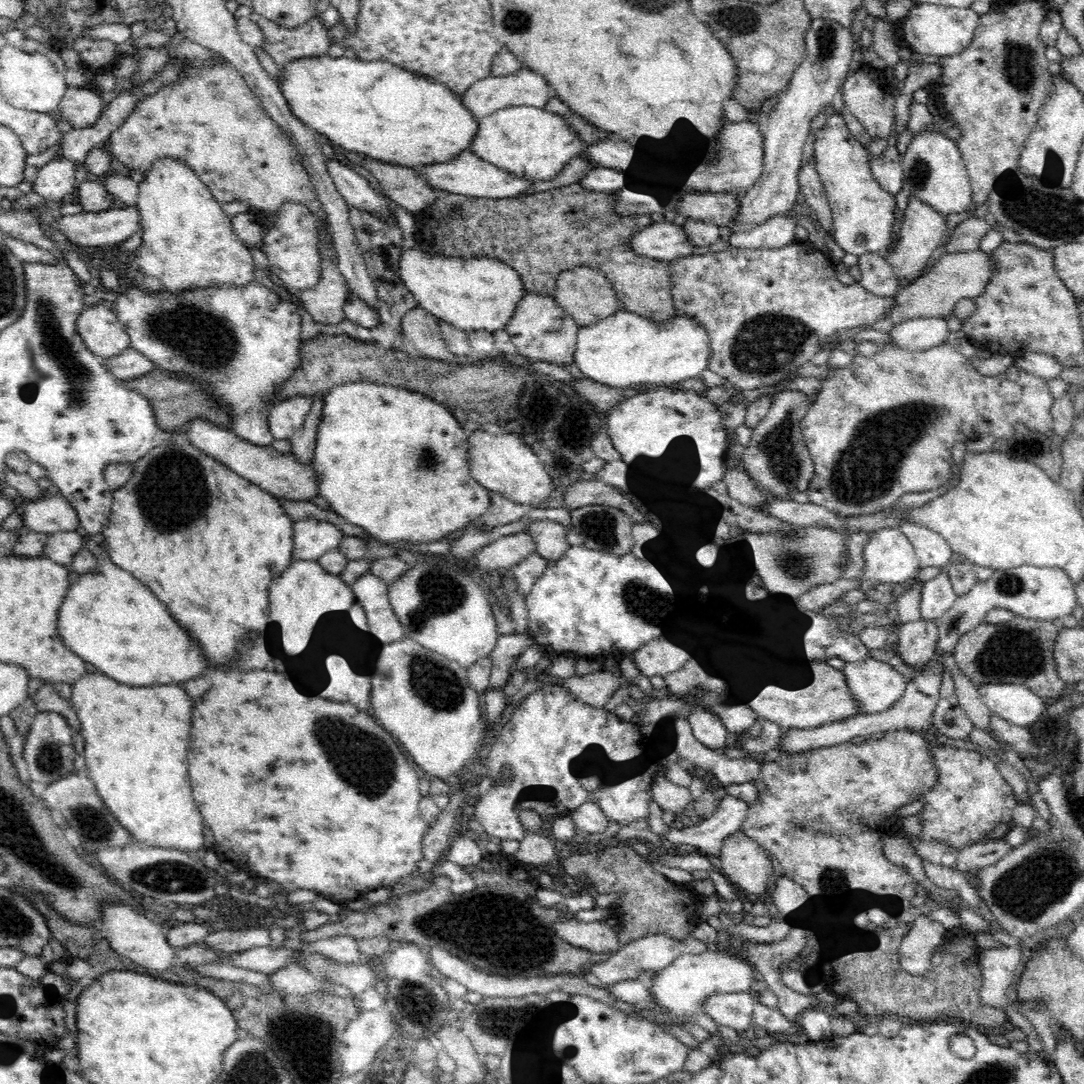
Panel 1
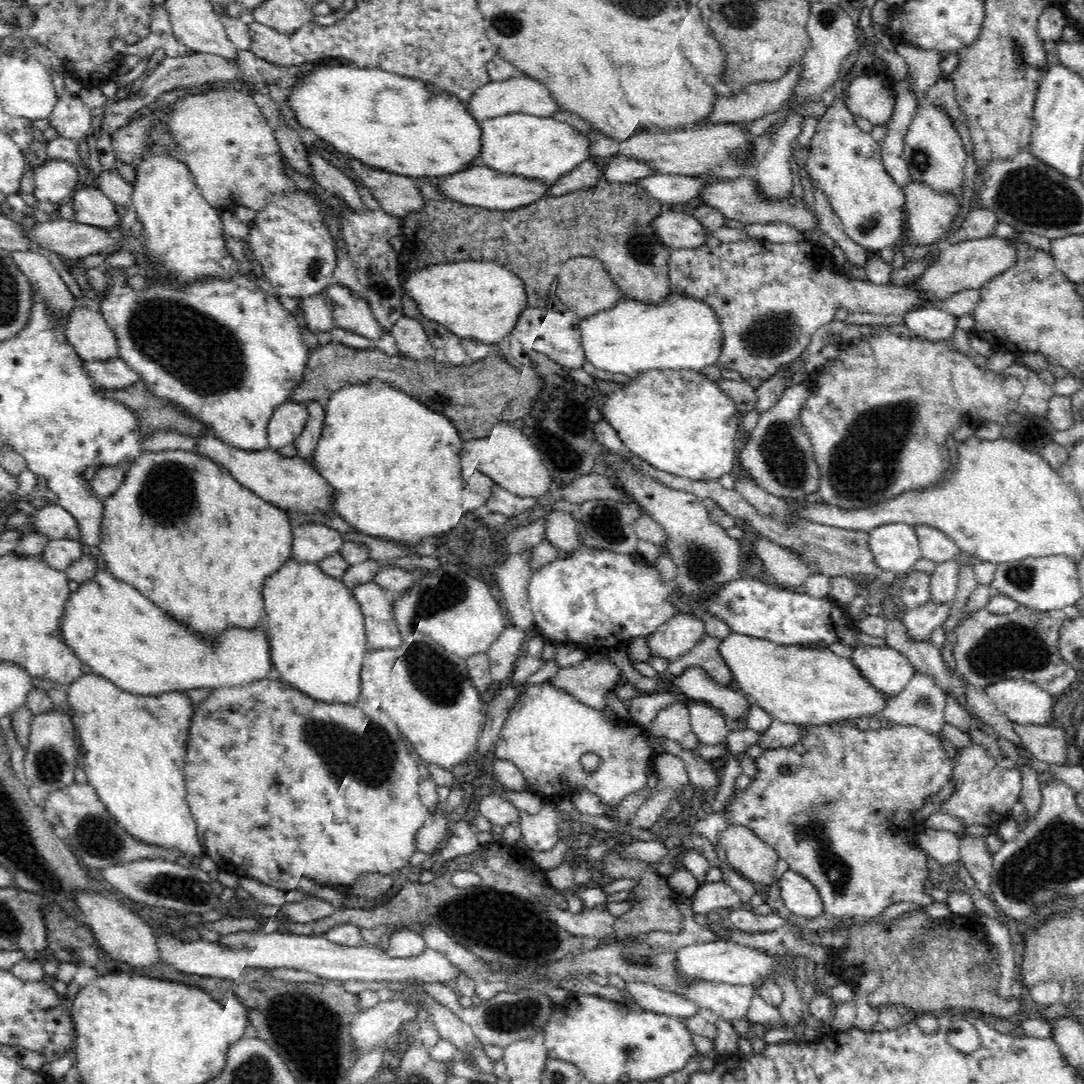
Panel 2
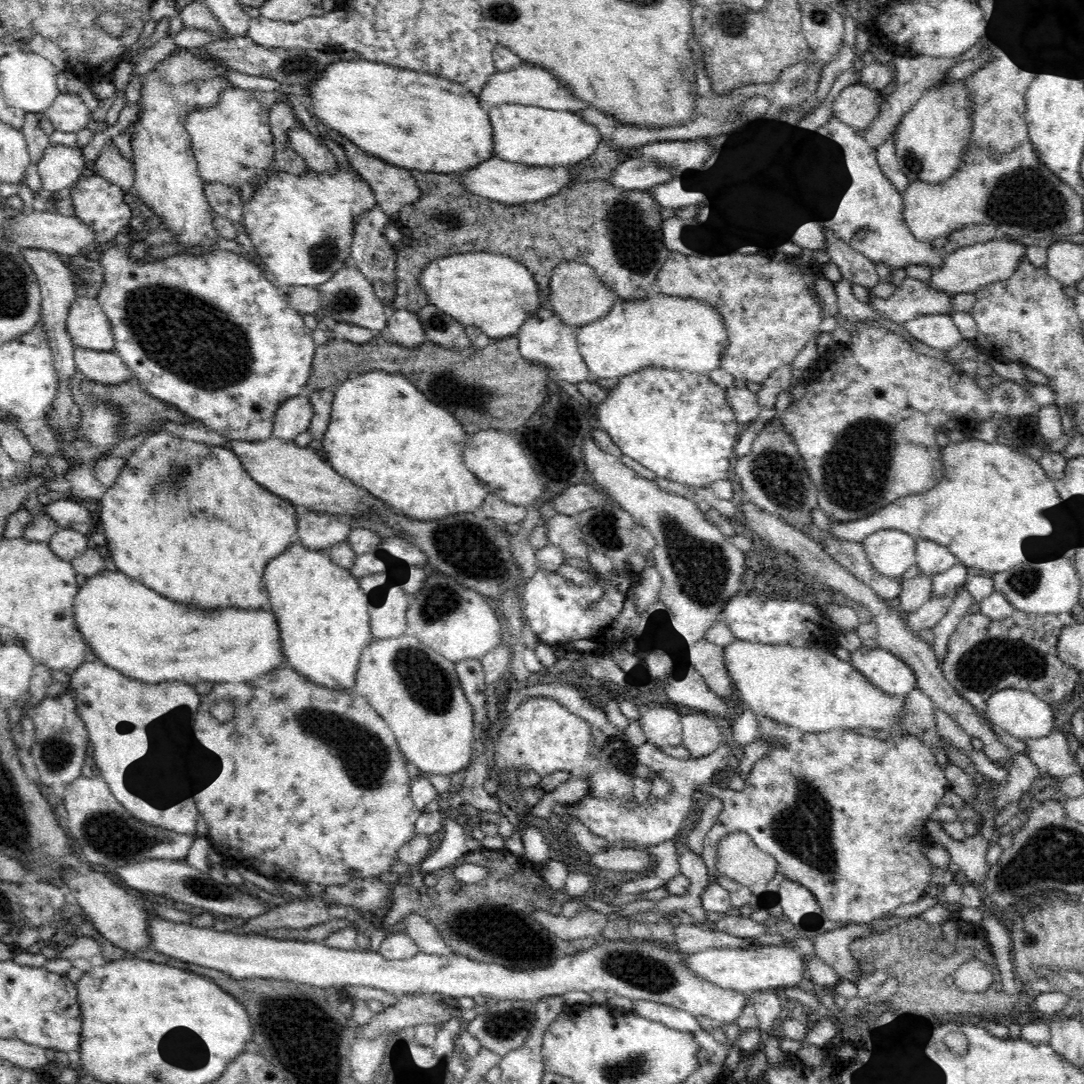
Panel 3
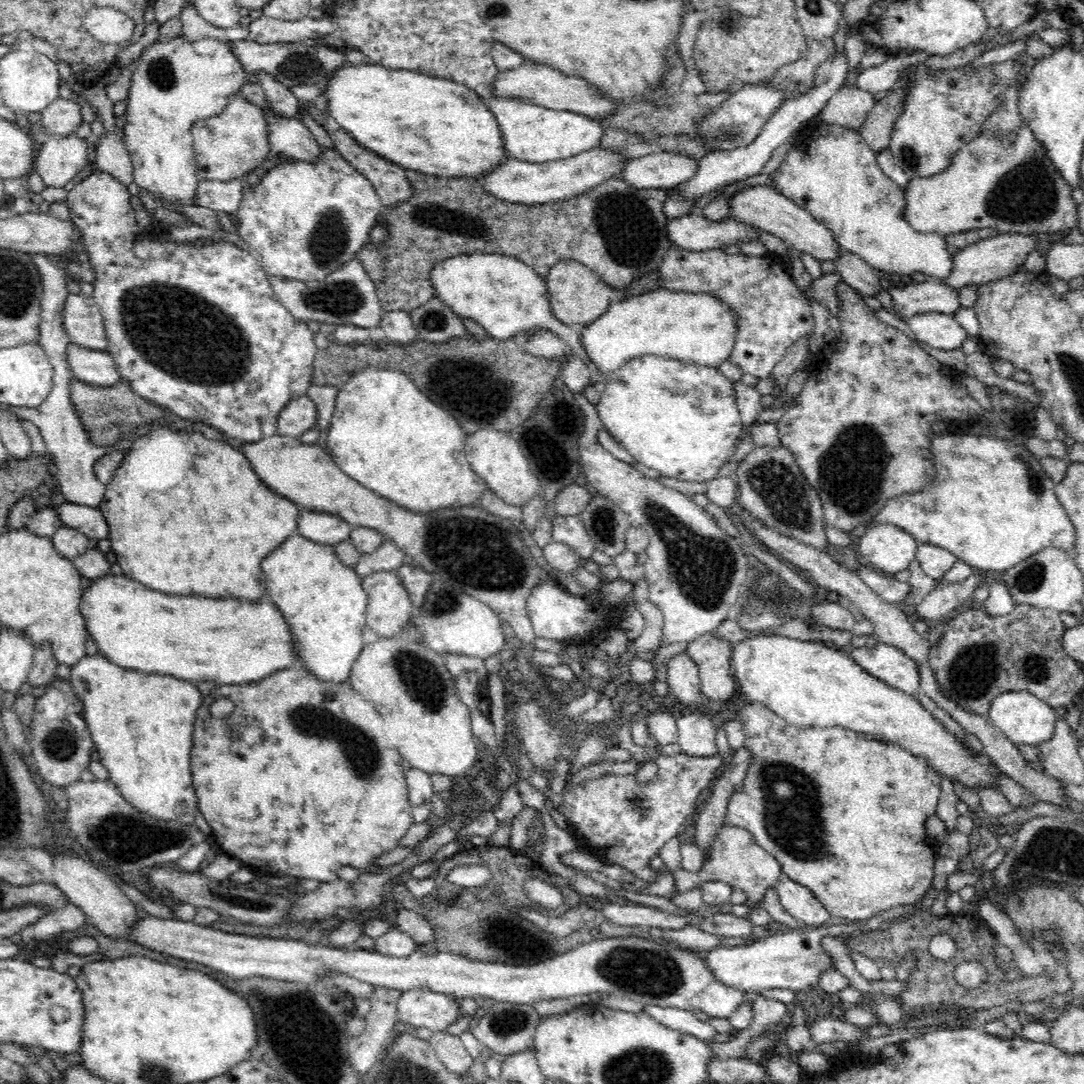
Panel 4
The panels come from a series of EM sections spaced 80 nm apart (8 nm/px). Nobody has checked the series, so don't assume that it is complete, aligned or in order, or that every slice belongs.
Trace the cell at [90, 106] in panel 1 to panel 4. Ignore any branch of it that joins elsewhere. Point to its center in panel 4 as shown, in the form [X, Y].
[64, 117]

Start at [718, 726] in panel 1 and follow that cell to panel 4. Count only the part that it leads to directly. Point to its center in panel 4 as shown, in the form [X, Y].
[698, 734]

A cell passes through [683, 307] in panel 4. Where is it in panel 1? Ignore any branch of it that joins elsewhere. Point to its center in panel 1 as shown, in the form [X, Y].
[624, 351]

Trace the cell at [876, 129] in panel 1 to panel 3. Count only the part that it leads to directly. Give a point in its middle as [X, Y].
[859, 106]

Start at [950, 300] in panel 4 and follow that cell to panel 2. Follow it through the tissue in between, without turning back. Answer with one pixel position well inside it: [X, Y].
[771, 298]

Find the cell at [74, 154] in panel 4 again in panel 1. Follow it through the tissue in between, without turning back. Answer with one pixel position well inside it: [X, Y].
[56, 181]

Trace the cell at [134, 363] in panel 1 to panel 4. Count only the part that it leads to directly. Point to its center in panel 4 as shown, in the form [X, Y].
[99, 368]

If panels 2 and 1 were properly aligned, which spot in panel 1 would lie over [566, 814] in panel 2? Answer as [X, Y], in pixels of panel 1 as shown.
[562, 822]

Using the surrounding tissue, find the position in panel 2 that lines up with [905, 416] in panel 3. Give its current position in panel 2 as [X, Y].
[909, 408]

